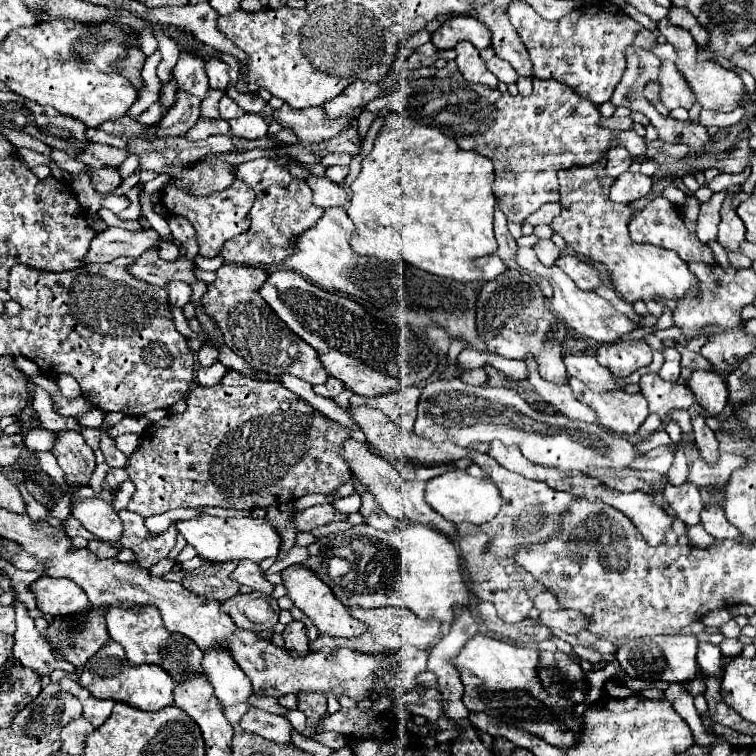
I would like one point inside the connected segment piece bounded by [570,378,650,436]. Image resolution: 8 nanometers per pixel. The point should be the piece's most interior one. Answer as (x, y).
(622, 413)

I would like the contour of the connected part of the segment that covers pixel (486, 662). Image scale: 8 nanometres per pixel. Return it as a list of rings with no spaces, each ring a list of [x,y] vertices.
[[[484,634],[472,636],[450,664],[458,670],[464,684],[464,704],[470,712],[484,712],[504,724],[520,726],[538,738],[544,738],[556,748],[574,746],[580,732],[580,718],[572,716],[572,706],[558,698],[548,696],[538,686],[538,652],[524,646],[514,646]]]

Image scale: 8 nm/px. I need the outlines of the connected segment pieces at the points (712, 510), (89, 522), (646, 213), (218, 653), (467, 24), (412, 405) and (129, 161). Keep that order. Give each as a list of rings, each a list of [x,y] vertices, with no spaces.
[[[704,506],[700,516],[702,516],[702,526],[714,538],[726,540],[726,538],[738,538],[740,536],[740,532],[726,520],[722,506]]]
[[[100,498],[74,500],[72,516],[92,534],[104,542],[118,542],[122,536],[122,520],[114,512],[112,504]]]
[[[662,196],[654,198],[642,212],[638,212],[638,214],[632,218],[632,222],[630,222],[630,234],[632,234],[632,240],[636,240],[636,242],[654,244],[654,246],[660,246],[660,248],[670,248],[670,250],[674,250],[684,262],[694,262],[694,260],[698,260],[698,262],[713,264],[715,261],[714,254],[710,247],[708,247],[707,244],[698,242],[696,234],[692,234],[692,232],[686,230],[684,222],[682,222],[682,218],[680,218],[680,214],[678,214],[678,210],[676,210],[676,206],[670,204],[670,202],[668,202],[666,198],[662,198]]]
[[[212,646],[204,652],[202,668],[216,690],[222,706],[246,702],[254,692],[250,678],[240,670],[230,650],[224,646]]]
[[[454,16],[448,18],[434,34],[432,34],[432,42],[438,50],[450,50],[454,48],[458,42],[468,40],[474,44],[474,48],[484,50],[490,46],[492,42],[492,32],[476,18],[470,16]]]
[[[410,386],[404,390],[398,390],[396,394],[388,394],[382,398],[364,398],[364,396],[352,396],[350,406],[368,406],[368,408],[380,408],[398,428],[412,430],[416,422],[416,406],[420,400],[420,388]]]
[[[130,154],[130,156],[126,158],[126,162],[124,162],[124,166],[120,166],[120,174],[122,174],[124,178],[128,178],[132,172],[138,170],[138,166],[140,166],[138,156],[136,156],[136,154]]]

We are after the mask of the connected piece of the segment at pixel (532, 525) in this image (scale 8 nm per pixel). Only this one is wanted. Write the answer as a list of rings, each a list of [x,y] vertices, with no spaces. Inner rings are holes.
[[[464,448],[460,456],[466,454],[472,456],[474,462],[480,464],[482,468],[490,468],[492,482],[502,494],[502,508],[496,518],[492,518],[482,526],[468,524],[468,522],[456,526],[460,554],[464,558],[466,572],[470,576],[470,588],[480,600],[492,602],[504,622],[520,622],[532,610],[538,592],[546,588],[538,584],[532,574],[516,566],[514,554],[520,546],[526,546],[528,542],[552,540],[558,532],[556,528],[560,526],[560,516],[568,512],[570,502],[576,500],[576,496],[570,492],[558,492],[544,482],[534,482],[516,472],[510,472],[500,464],[496,464],[488,454],[478,454],[470,448]]]

